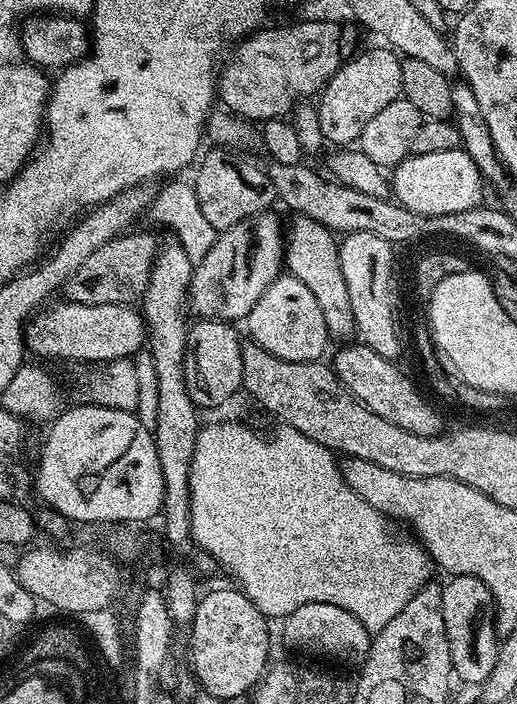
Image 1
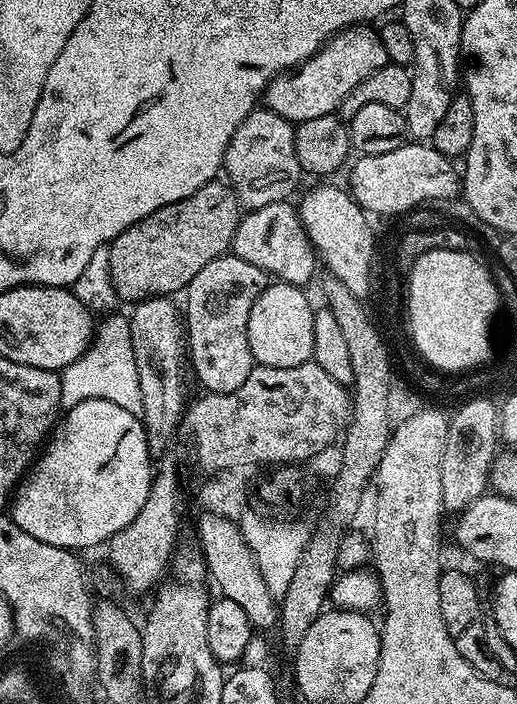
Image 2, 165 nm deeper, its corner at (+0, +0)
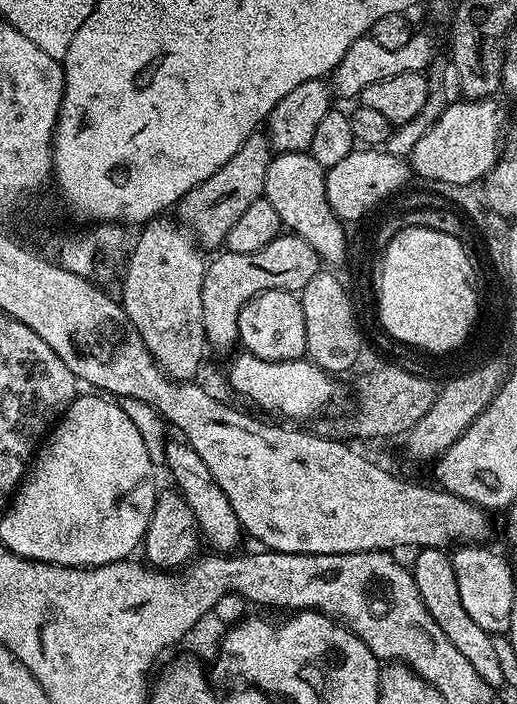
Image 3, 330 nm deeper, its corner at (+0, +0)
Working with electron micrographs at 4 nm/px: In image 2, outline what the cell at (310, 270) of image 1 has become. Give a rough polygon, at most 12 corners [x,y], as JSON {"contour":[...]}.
{"contour":[[288,200],[245,211],[230,252],[308,286],[316,249]]}

